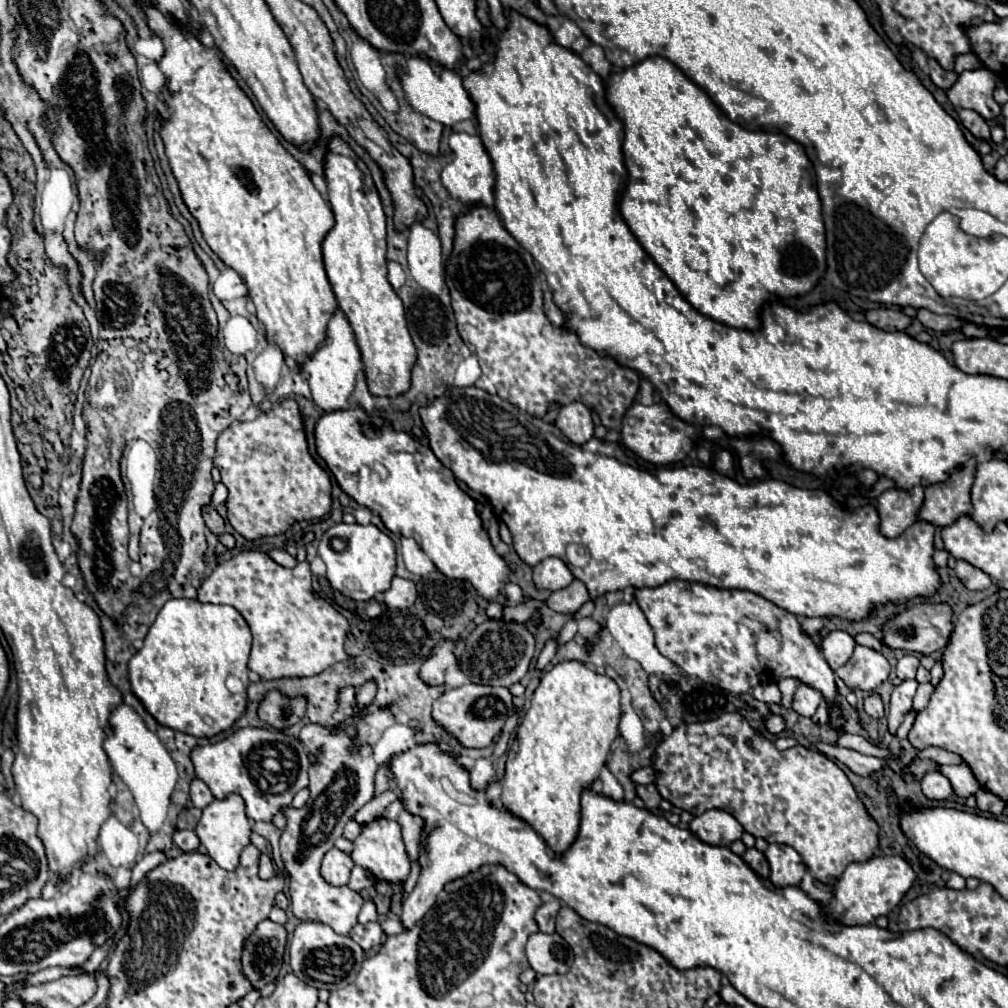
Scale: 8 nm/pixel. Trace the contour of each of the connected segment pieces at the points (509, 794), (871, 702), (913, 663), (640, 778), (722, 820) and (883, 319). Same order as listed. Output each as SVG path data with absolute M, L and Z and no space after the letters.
M560 662L542 676L532 696L530 710L518 726L516 740L508 752L506 772L500 780L500 802L510 814L532 826L556 856L564 854L578 836L580 796L584 788L600 776L600 770L606 764L610 746L618 736L620 714L620 690L612 678L596 674L580 662Z
M868 696L868 698L864 700L864 712L866 712L870 718L874 718L874 720L882 718L882 716L884 716L884 706L882 706L880 696Z
M904 656L904 658L900 658L898 664L896 664L896 676L898 676L900 680L914 678L918 664L920 664L920 662L918 662L916 656Z
M640 768L638 772L634 772L632 774L632 780L636 782L636 784L652 784L654 780L656 780L656 770L654 768Z
M706 810L700 816L694 816L690 830L706 844L730 846L734 840L740 840L744 828L740 822L726 810Z
M892 308L870 310L866 312L866 320L882 330L906 330L910 324L910 318L906 314L902 314L900 310L892 310Z

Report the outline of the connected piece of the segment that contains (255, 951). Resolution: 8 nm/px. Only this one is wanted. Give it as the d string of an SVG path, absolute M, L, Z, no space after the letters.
M262 920L256 930L244 940L242 974L254 990L262 990L280 974L282 956L286 950L286 928L272 920Z

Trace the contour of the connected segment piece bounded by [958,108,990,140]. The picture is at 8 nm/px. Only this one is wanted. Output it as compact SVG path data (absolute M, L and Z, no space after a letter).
M958 110L958 116L960 116L960 122L976 136L976 138L984 138L984 140L990 140L990 128L986 124L986 120L974 112L974 110Z

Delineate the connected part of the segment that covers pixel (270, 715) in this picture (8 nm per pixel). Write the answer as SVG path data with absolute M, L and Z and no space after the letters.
M270 690L258 704L258 718L266 726L294 726L304 718L306 704L304 696L290 698L280 690Z

